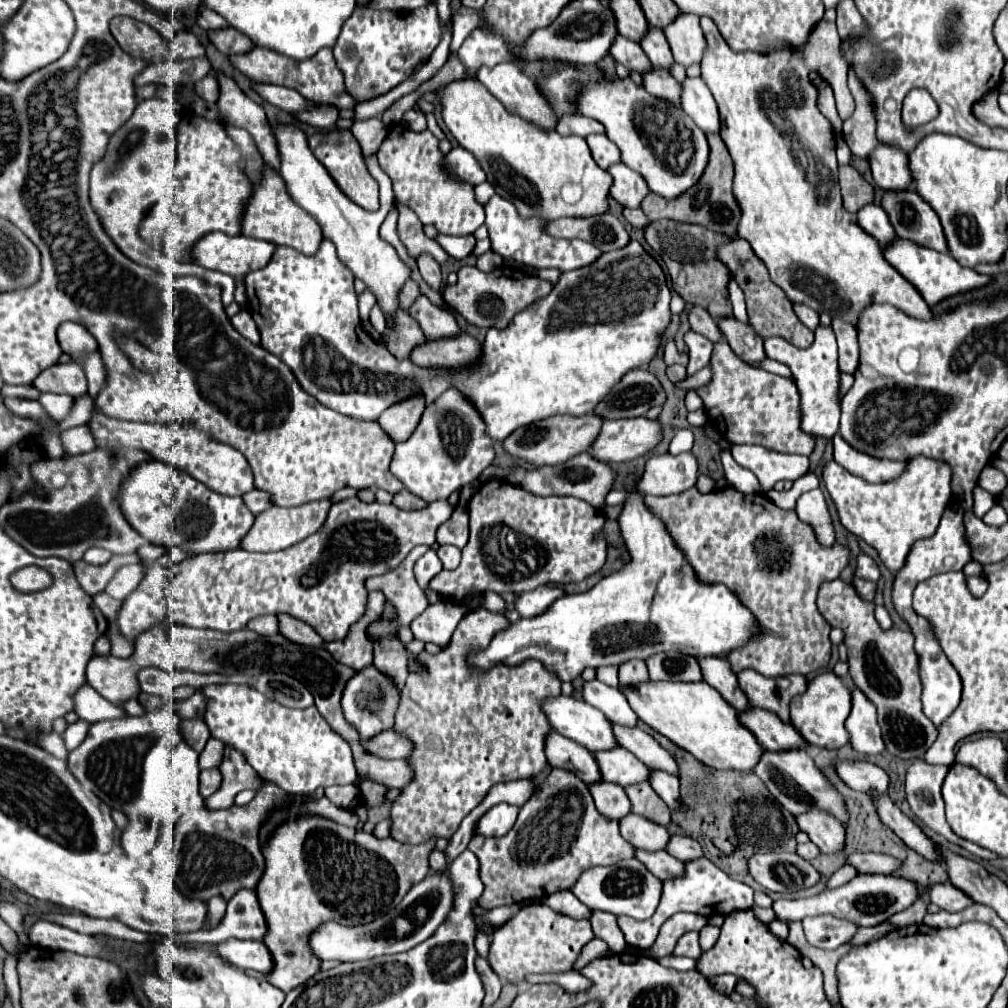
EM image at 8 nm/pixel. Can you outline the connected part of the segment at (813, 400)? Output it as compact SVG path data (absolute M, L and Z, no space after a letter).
M818 327L814 331L814 343L808 349L798 349L782 337L768 337L764 341L766 355L792 369L794 383L800 391L802 427L814 433L814 437L832 437L838 431L840 421L840 369L838 347L832 327Z

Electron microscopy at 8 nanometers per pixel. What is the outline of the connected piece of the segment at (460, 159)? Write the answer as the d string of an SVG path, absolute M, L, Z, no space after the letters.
M454 147L446 155L446 165L460 179L464 179L464 181L468 181L472 185L478 185L478 183L486 181L484 169L480 167L480 163L476 163L476 157L470 151L464 151L464 147Z

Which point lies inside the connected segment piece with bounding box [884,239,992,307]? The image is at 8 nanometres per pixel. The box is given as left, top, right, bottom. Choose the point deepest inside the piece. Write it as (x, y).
(937, 276)

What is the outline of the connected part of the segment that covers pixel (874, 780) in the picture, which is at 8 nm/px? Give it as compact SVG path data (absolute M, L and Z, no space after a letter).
M850 759L850 761L836 761L836 771L840 779L854 791L860 793L876 793L876 795L888 795L890 789L890 777L886 771L866 759Z

